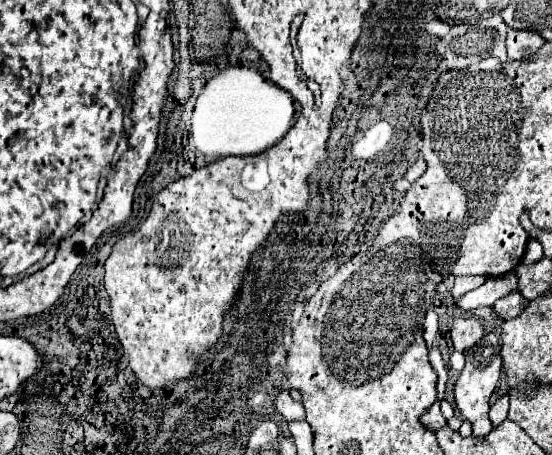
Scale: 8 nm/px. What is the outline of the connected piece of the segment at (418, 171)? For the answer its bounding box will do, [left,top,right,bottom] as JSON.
[405,161,427,183]

